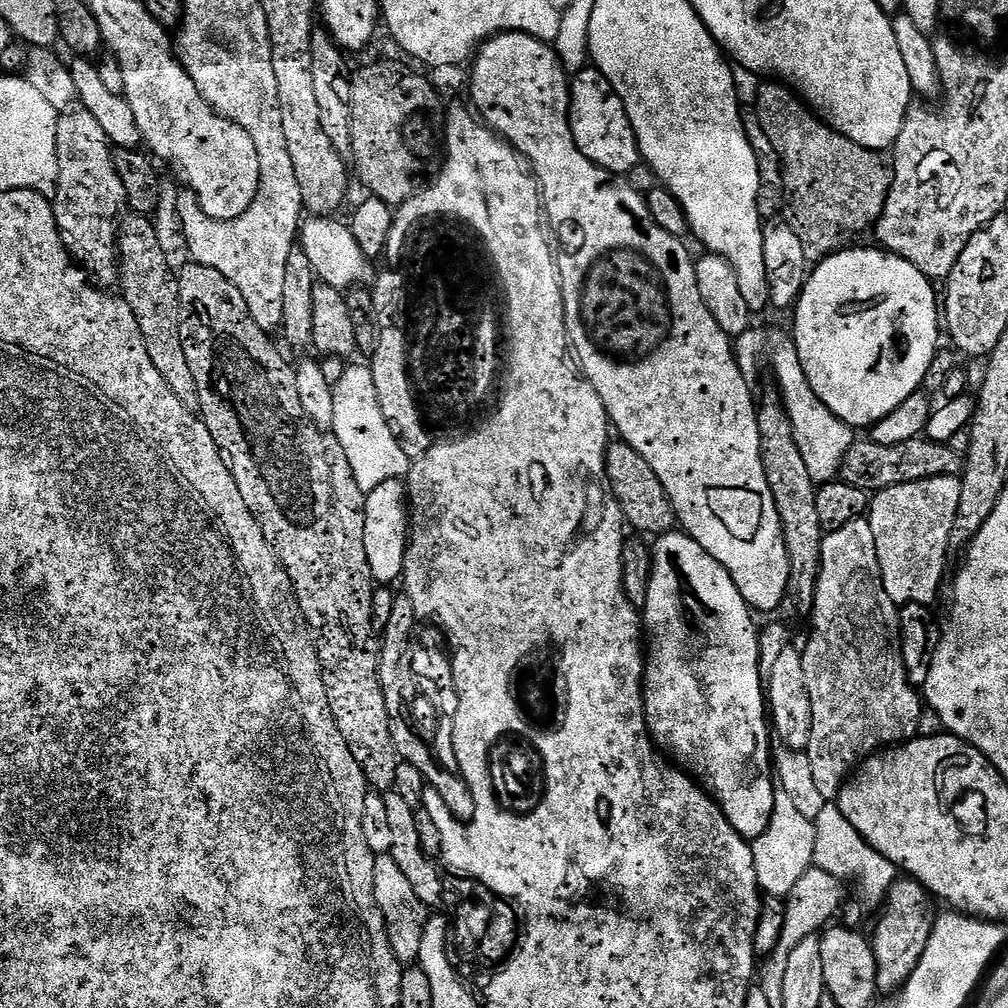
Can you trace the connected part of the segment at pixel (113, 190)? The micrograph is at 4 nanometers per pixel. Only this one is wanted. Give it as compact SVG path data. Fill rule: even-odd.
M72 108L57 117L55 126L55 158L58 161L56 179L57 223L62 226L74 224L78 238L107 238L102 244L91 244L88 240L67 241L68 251L77 259L86 259L89 271L97 283L111 288L119 281L119 252L116 235L119 218L127 207L122 180L114 170L113 149L102 126L94 116L83 108Z

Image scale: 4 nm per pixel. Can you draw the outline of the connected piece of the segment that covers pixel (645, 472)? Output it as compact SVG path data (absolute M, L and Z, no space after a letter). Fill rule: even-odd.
M623 442L609 443L604 459L604 476L606 481L608 480L609 490L612 491L609 492L611 499L615 500L622 510L629 529L637 528L640 531L637 533L655 538L677 527L676 511L672 509L672 503L662 482L658 482L658 474L650 470L650 462L646 462L646 458L638 454L638 450Z

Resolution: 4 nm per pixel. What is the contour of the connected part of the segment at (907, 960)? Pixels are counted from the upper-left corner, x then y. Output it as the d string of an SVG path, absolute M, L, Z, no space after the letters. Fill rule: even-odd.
M911 878L897 879L884 897L884 913L876 924L876 933L871 933L870 936L876 959L876 987L881 993L898 993L922 958L931 938L934 921L933 914L928 913L928 900L930 901L930 893Z

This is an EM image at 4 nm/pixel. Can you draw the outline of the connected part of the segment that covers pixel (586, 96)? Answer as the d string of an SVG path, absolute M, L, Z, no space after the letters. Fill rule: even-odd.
M585 66L571 77L568 89L568 125L576 149L590 162L608 172L627 174L635 164L641 163L636 135L622 98L610 86L606 77L595 66Z

